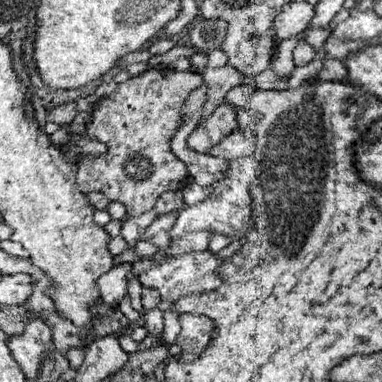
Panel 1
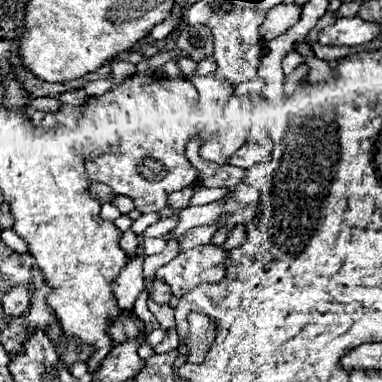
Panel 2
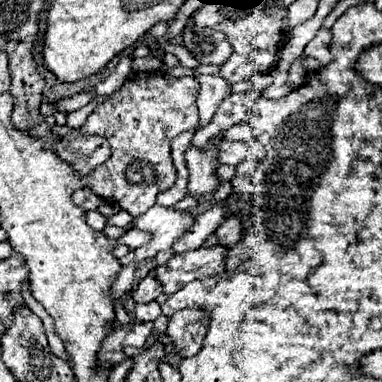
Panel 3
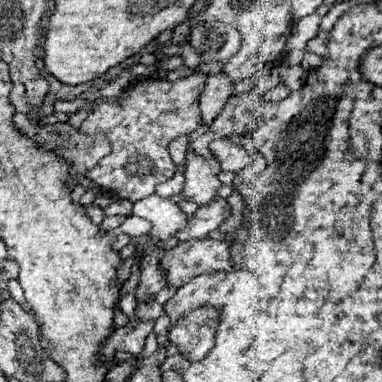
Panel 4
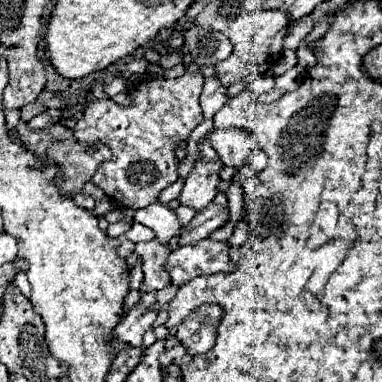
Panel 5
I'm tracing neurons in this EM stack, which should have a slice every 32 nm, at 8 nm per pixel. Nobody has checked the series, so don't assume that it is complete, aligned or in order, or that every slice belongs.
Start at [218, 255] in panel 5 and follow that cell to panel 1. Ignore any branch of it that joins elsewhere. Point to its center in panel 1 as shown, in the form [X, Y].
[196, 272]

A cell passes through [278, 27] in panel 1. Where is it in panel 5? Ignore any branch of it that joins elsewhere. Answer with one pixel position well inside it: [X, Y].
[307, 1]

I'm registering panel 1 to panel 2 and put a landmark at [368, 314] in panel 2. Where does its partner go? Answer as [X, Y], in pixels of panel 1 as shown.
[360, 318]

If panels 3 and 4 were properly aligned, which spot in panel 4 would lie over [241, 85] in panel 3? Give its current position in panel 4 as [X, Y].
[246, 82]

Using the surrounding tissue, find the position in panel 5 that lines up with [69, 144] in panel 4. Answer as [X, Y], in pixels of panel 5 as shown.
[66, 146]

